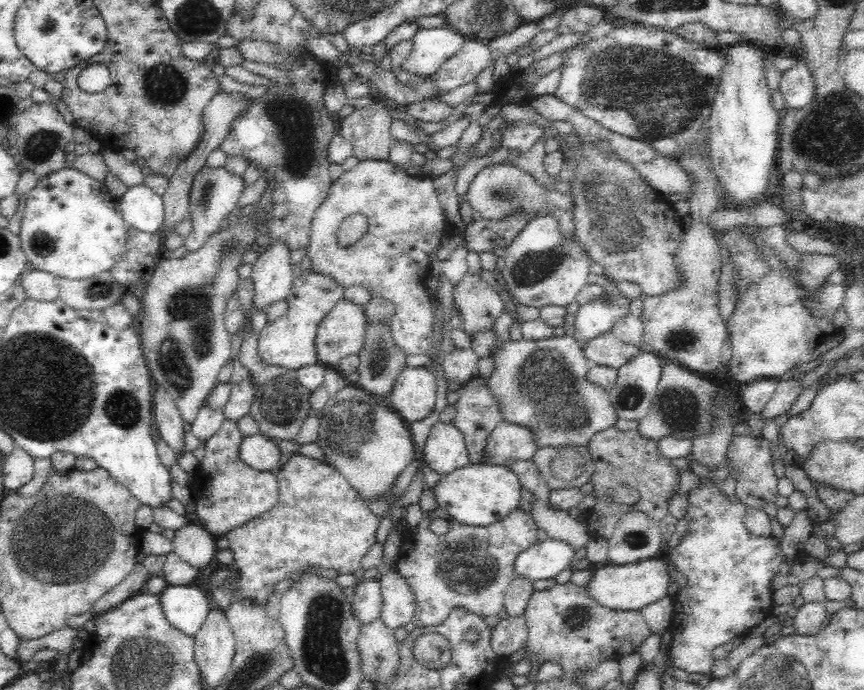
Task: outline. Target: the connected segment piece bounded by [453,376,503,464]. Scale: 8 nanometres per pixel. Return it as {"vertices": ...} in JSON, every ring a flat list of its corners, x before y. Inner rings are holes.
{"vertices":[[482,376,469,380,458,391,453,424,463,435,470,463,479,464,487,456,485,449,490,434,503,421,498,399,490,393]]}

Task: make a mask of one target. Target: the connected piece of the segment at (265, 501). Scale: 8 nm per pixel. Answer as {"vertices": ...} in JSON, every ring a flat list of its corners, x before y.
{"vertices":[[225,420,220,430,204,443,206,454,190,486,196,512,192,517,210,534,225,535,232,528,269,512,279,502,279,487,276,476,271,471,251,468,239,456,244,441,237,422]]}

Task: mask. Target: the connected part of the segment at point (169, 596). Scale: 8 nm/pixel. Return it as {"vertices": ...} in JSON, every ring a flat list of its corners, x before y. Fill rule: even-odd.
{"vertices":[[166,586,160,593,160,604,168,623,193,637,212,606,206,591,196,586]]}

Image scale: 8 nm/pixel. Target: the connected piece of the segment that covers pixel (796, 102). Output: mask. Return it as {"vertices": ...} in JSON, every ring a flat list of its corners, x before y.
{"vertices":[[804,60,797,61,781,73,779,92,785,99,786,108,804,108,816,95,816,82]]}

